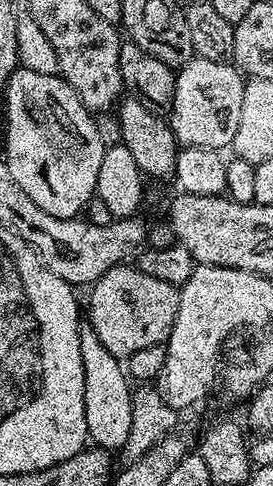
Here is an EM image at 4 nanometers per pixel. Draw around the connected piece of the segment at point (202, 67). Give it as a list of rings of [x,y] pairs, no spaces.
[[[194,58],[176,71],[173,112],[167,121],[176,141],[181,146],[194,146],[218,152],[232,147],[235,131],[239,129],[239,116],[243,112],[243,92],[246,79],[236,65],[228,61],[216,62]]]

